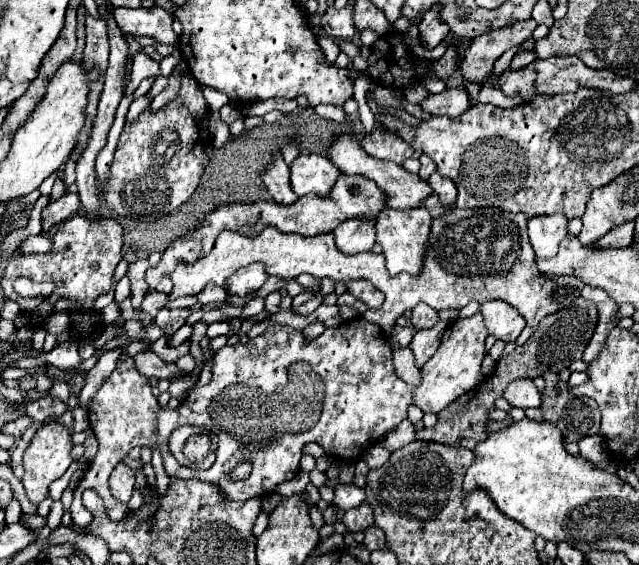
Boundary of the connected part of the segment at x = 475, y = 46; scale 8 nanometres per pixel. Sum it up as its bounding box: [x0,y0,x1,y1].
[459,18,537,85]

